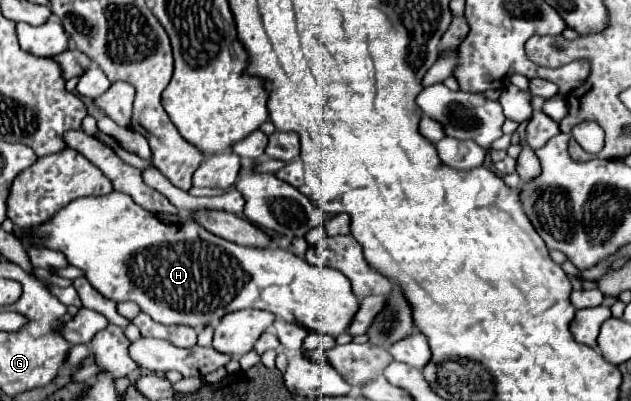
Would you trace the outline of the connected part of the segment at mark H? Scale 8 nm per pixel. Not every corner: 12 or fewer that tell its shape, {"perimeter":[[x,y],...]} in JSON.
{"perimeter":[[128,194],[32,232],[108,300],[200,330],[258,308],[348,332],[334,268],[164,224]]}

